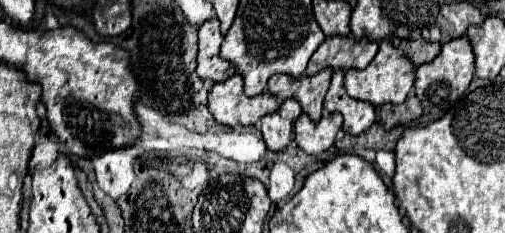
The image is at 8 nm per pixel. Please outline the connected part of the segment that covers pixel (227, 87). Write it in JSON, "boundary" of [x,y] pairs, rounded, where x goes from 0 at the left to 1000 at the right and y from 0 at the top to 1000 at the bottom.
{"boundary":[[[463,318],[420,369],[412,403],[412,464],[428,524],[444,541],[503,541],[519,498],[547,481],[554,446],[531,395],[499,421],[487,412],[479,386],[479,326]]]}

